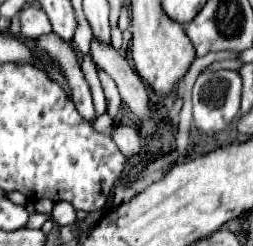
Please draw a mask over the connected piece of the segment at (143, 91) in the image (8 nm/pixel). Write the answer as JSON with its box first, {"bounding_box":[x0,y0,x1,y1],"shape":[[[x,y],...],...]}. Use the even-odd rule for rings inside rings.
{"bounding_box":[91,40,151,120],"shape":[[[97,40],[91,42],[91,54],[93,60],[99,68],[103,68],[117,84],[119,94],[123,102],[131,108],[131,112],[141,120],[151,118],[149,110],[149,94],[145,82],[137,76],[137,72],[129,66],[129,62],[113,48],[113,46],[103,46]]]}

